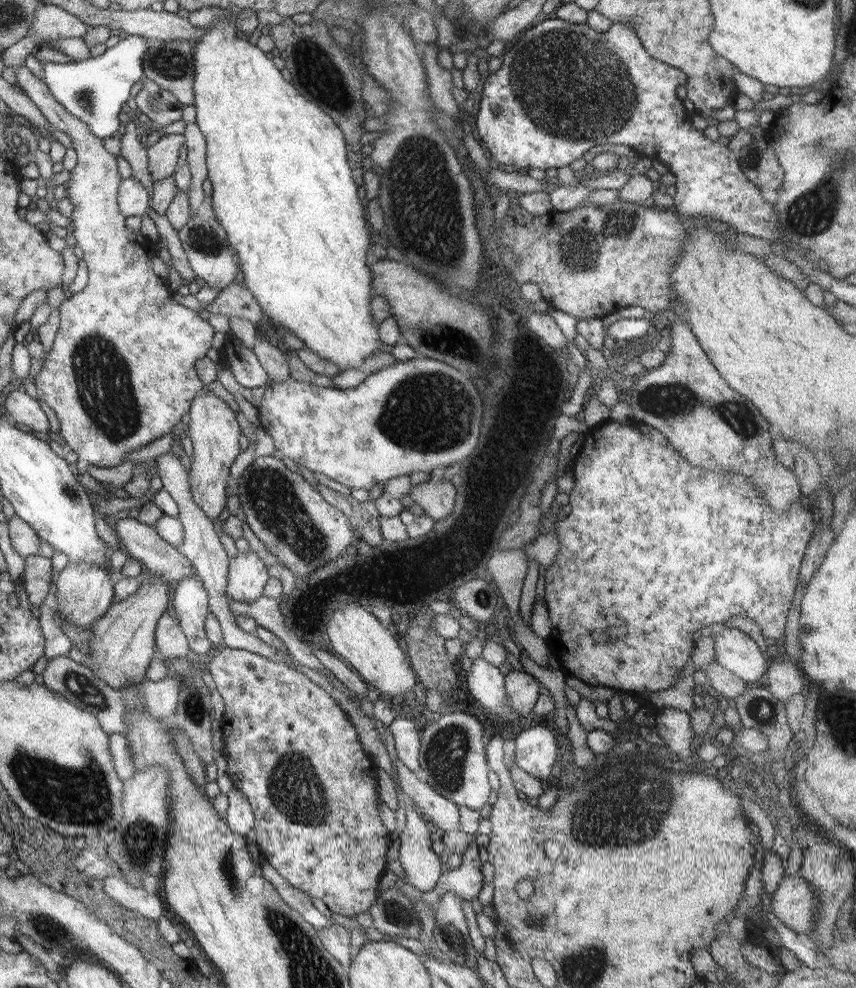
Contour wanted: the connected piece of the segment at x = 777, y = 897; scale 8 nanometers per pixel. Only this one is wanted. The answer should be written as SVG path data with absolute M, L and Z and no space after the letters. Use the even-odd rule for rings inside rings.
M799 874L783 875L770 898L771 912L795 933L809 934L818 906L814 896L814 888Z

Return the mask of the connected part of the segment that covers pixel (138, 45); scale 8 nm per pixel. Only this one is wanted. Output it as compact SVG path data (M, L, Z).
M128 35L116 46L106 48L101 56L89 56L85 61L55 64L53 60L43 60L42 82L53 99L72 117L84 122L97 138L110 138L119 126L117 115L125 108L123 102L129 97L131 86L143 79L141 60L149 45L151 42L145 38Z

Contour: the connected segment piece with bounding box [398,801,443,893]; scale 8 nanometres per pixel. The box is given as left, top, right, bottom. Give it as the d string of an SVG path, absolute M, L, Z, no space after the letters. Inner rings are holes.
M408 801L406 803L406 823L398 836L398 859L409 884L428 893L443 871L437 855L431 851L430 832L420 813Z

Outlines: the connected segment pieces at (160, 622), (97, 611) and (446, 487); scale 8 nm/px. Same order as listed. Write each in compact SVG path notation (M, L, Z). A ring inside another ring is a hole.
M171 612L163 613L157 620L154 630L155 653L162 658L183 658L191 654L185 635Z
M87 562L67 563L61 572L55 574L53 580L55 613L59 613L61 620L71 624L73 628L88 628L113 603L114 584L111 576L105 566L95 566Z
M441 479L435 483L426 480L411 488L408 495L424 514L434 522L445 519L454 506L455 488L449 481Z

